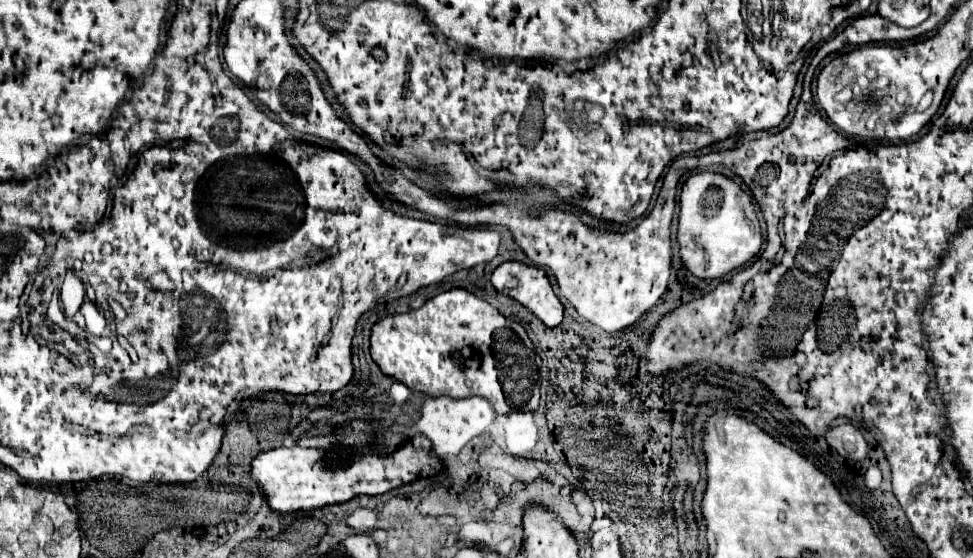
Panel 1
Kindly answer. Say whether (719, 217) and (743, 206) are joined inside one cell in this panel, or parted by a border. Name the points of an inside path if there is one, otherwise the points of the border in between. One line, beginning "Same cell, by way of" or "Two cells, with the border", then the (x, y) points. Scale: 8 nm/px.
Same cell, by way of (732, 214)

